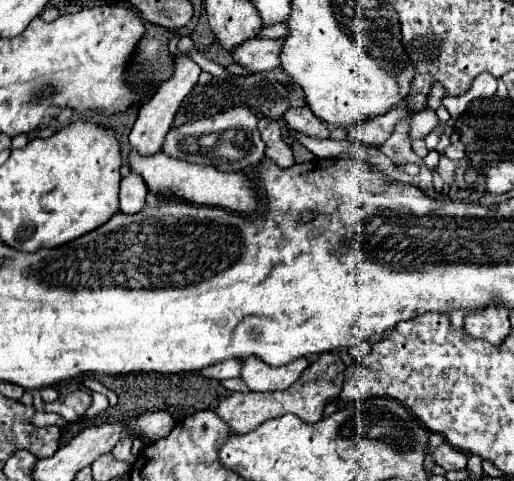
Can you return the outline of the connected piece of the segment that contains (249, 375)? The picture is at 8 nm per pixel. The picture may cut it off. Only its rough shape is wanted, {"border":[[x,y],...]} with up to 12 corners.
{"border":[[305,358],[267,366],[243,360],[241,378],[251,390],[285,390],[309,366]]}

